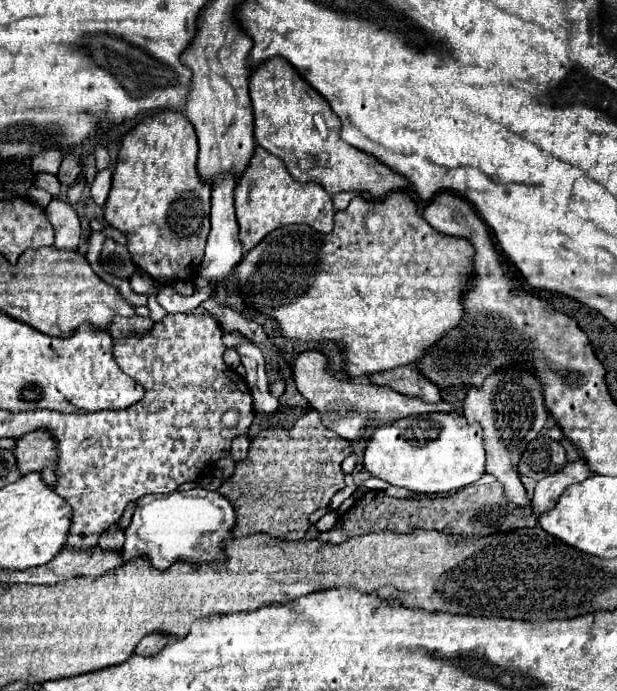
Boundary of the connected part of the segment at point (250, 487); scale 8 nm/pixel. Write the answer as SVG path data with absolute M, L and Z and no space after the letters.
M315 410L305 412L291 428L283 428L277 424L275 428L265 428L251 440L247 460L239 460L235 464L233 474L219 486L219 494L225 496L235 508L235 526L231 530L233 538L243 538L251 534L267 534L279 540L301 540L305 538L311 526L311 514L323 508L329 508L331 498L345 488L341 462L351 454L351 444L339 436L323 436L327 430L321 422L321 414Z

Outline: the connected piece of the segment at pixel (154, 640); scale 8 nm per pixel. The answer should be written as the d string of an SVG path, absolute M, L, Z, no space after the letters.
M153 632L153 634L147 634L135 648L135 654L141 654L141 656L153 656L157 654L165 644L169 642L169 636L165 632Z

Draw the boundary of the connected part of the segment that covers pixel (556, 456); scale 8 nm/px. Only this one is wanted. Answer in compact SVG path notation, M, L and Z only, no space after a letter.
M535 438L519 460L519 474L541 480L549 472L557 472L565 464L565 448L549 438Z

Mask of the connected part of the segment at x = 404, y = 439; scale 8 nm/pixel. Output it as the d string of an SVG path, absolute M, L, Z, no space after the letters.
M411 414L393 424L379 426L371 436L365 468L393 486L403 486L421 494L457 492L485 474L485 448L481 424L469 424L463 414Z

